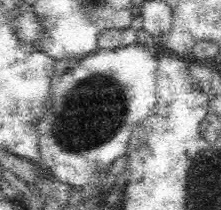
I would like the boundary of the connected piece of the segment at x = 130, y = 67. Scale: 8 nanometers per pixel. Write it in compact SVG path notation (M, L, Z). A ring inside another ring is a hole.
M131 44L130 46L119 46L115 50L105 50L100 49L101 52L93 52L89 54L87 58L79 60L79 64L75 65L75 68L71 67L66 71L61 71L60 74L54 74L51 85L50 85L50 94L47 96L47 102L44 103L42 108L41 116L36 124L36 129L38 132L38 149L41 161L43 161L43 166L51 172L51 175L61 181L65 182L73 187L78 189L83 188L85 185L95 184L100 188L100 192L104 189L109 189L110 183L106 181L102 182L100 178L97 178L100 175L100 169L105 168L109 170L109 166L120 156L126 154L128 147L128 142L134 126L141 122L153 108L155 102L157 102L157 79L156 79L156 68L159 64L158 56L155 55L152 51L152 48L149 44Z

